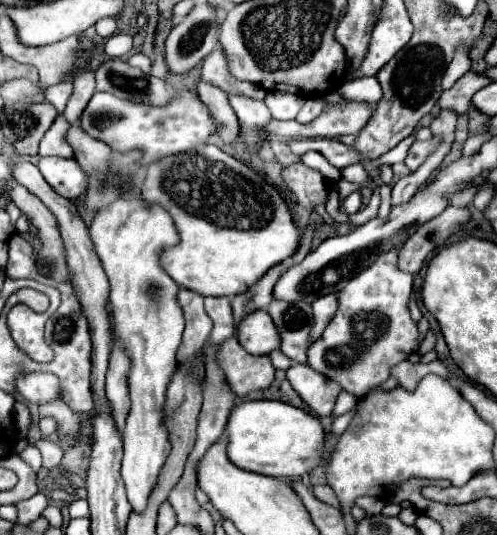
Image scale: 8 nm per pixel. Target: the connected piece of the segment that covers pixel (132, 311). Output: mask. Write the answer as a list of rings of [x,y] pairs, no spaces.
[[[141,198],[109,204],[95,216],[89,234],[111,284],[113,330],[119,346],[123,346],[123,352],[131,362],[127,374],[131,412],[123,430],[125,454],[121,462],[121,478],[131,508],[143,512],[159,470],[171,450],[167,424],[163,422],[163,398],[167,394],[167,382],[171,382],[171,376],[177,370],[177,348],[185,326],[183,310],[177,302],[179,286],[159,266],[157,250],[177,244],[179,236],[171,216],[161,206],[145,206]]]

